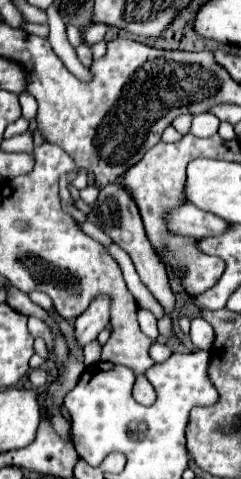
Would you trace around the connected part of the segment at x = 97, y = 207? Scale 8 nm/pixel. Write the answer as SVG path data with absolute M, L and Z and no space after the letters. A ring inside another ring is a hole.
M114 182L114 184L108 184L100 190L100 196L98 200L92 204L92 212L88 214L90 222L94 222L98 228L102 228L108 236L112 236L112 240L132 258L134 266L136 266L136 272L140 276L140 280L146 284L146 288L160 300L160 304L164 306L166 310L166 316L162 320L158 320L158 328L160 328L160 334L162 336L172 336L172 320L170 320L170 312L174 308L174 294L170 290L170 280L168 280L168 272L164 268L164 264L160 262L160 258L156 256L152 244L148 242L146 238L146 232L144 232L144 226L142 226L142 218L140 218L140 212L138 212L138 206L134 202L134 198L130 196L130 192Z

